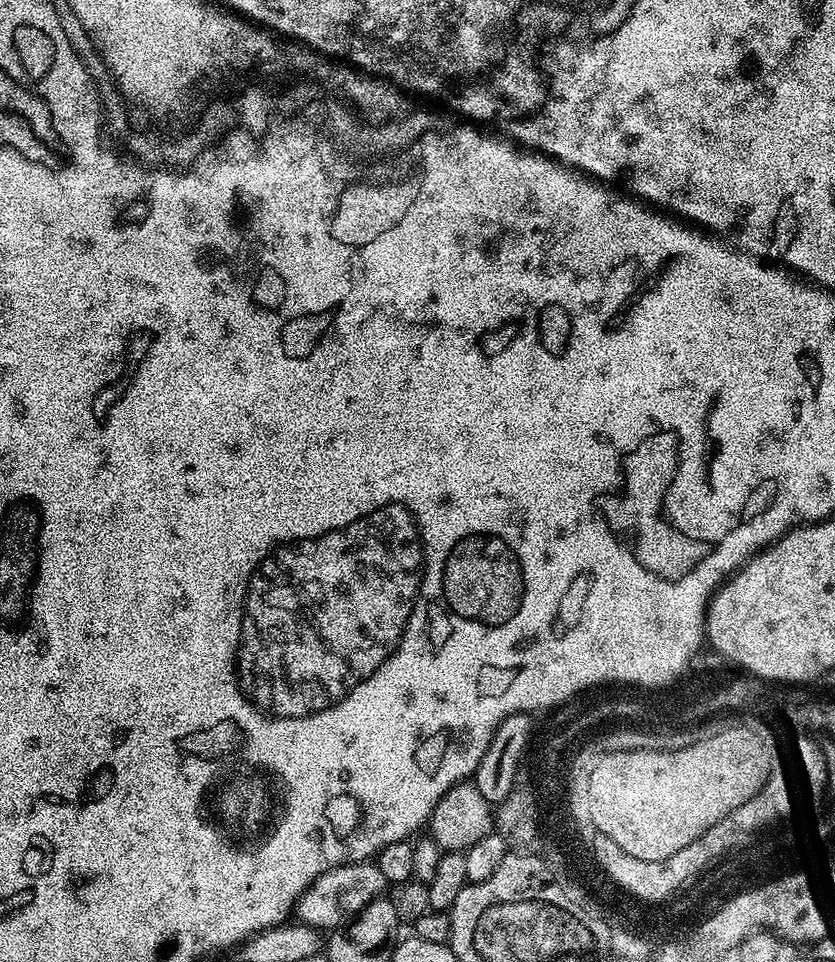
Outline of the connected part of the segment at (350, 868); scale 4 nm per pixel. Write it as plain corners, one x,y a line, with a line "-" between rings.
374,862
340,864
337,868
323,872
303,892
299,900
296,901
294,912
299,923
308,924
311,928
321,930
343,928
346,918
355,917
356,913
365,908
370,901
377,899
383,893
380,892
383,888
386,888
384,875

